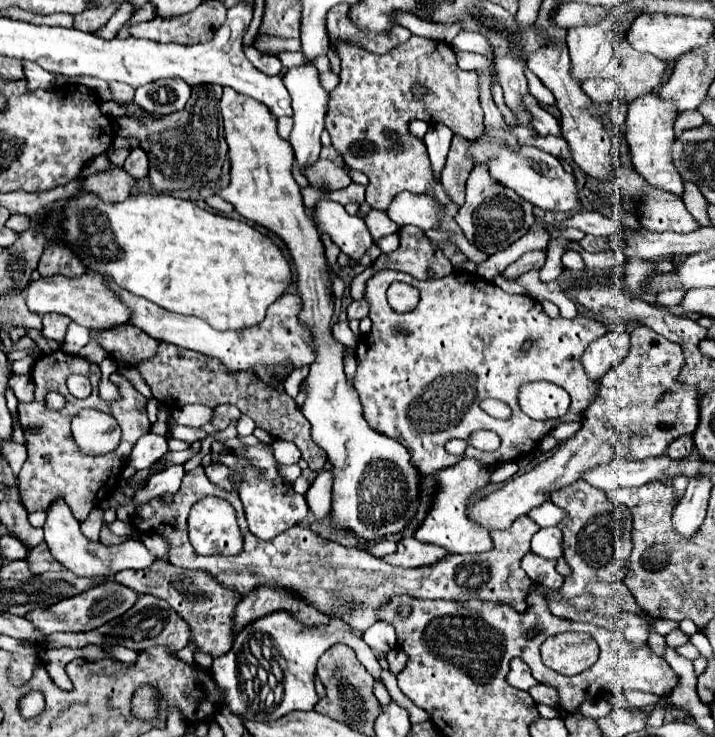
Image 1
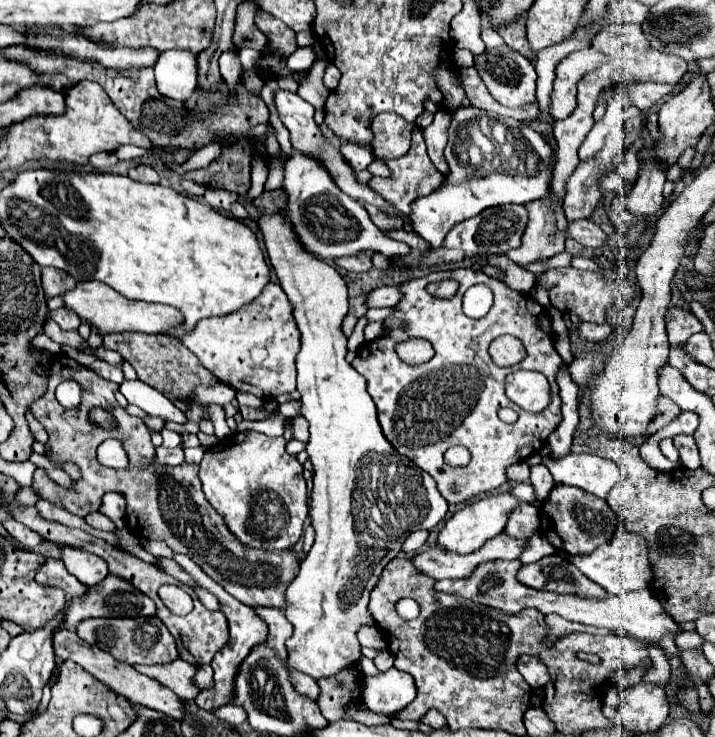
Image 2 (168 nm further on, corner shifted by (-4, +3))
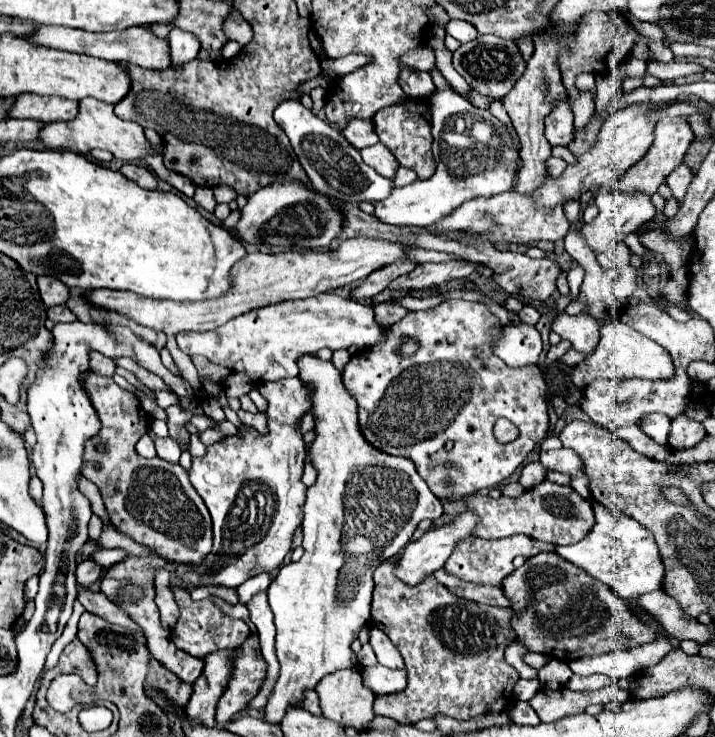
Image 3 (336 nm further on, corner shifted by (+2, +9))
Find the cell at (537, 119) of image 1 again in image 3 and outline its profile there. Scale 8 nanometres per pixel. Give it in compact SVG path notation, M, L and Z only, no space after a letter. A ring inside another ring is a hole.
M477 36L475 40L461 44L459 50L453 52L453 68L467 80L471 88L485 96L503 98L509 94L513 84L521 78L525 70L525 60L515 42L497 38L497 36Z

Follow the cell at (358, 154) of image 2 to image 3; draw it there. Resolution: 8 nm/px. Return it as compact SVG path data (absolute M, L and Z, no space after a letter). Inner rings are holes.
M351 118L347 122L347 126L343 128L343 136L357 148L365 148L365 146L373 146L379 142L377 134L375 134L375 126L373 120L363 120L363 118Z

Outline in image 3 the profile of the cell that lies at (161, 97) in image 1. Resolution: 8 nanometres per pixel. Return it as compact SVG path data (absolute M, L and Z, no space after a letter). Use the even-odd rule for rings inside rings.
M173 28L169 32L169 44L171 44L173 66L183 66L185 62L197 58L197 52L201 50L197 36L191 32L185 32L181 28Z

